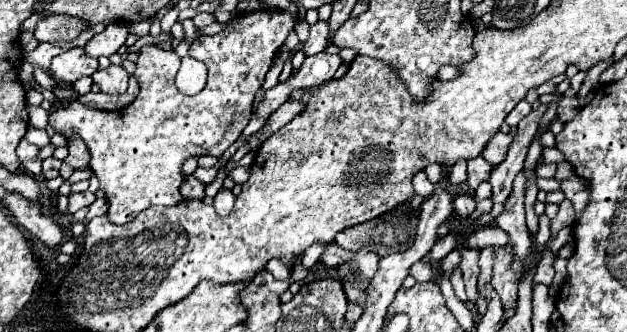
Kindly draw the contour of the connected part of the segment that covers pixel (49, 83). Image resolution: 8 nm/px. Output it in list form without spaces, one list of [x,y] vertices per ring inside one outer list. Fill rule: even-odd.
[[[34,68],[34,78],[36,78],[36,82],[42,86],[42,88],[46,88],[46,90],[54,90],[58,84],[54,82],[54,78],[48,74],[48,72],[44,72],[42,68]]]

